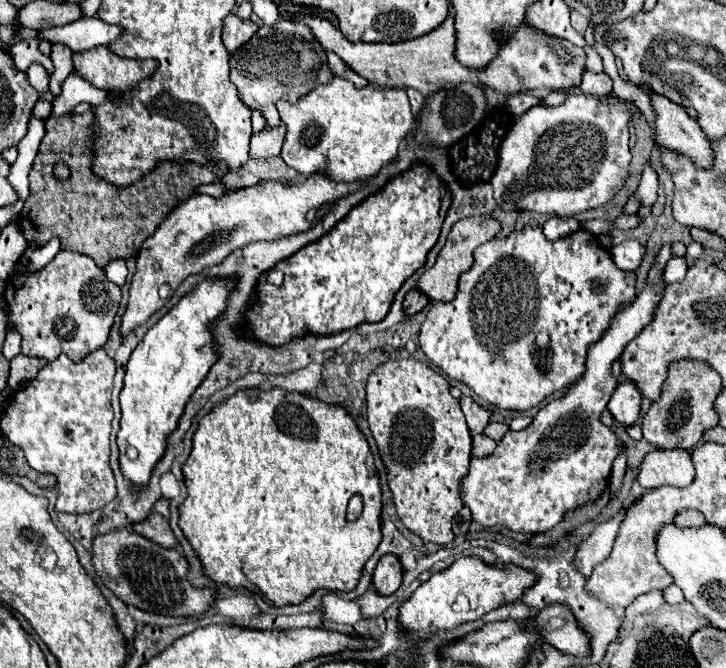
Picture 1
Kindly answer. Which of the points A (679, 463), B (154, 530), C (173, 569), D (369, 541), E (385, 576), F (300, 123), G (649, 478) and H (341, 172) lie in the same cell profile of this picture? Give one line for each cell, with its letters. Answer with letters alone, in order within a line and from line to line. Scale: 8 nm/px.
A G
B
C
D
E
F H

